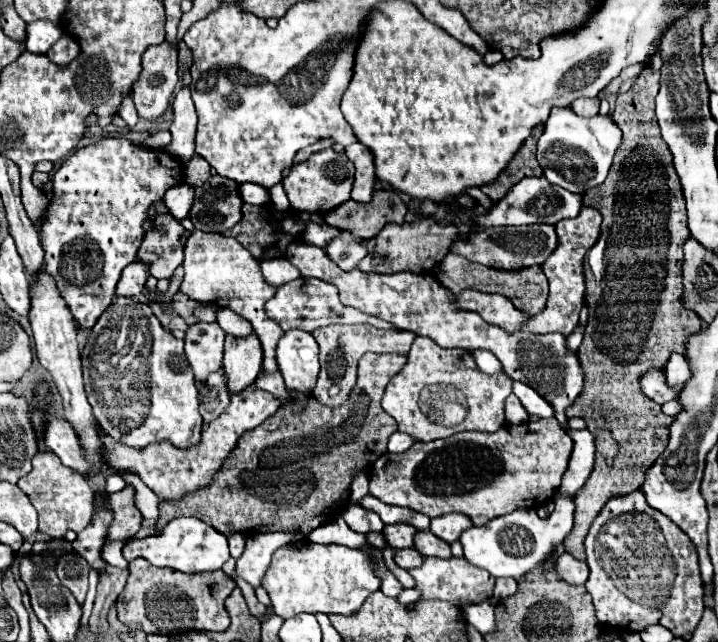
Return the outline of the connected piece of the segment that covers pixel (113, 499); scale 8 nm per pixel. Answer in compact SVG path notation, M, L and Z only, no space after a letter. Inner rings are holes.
M126 485L122 491L110 495L110 507L114 509L114 521L108 529L108 541L126 541L136 537L142 527L142 513L134 505L134 487Z

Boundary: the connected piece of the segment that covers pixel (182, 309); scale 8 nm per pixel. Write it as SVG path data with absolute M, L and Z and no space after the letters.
M176 293L174 295L174 311L188 323L188 325L194 325L196 323L196 319L194 319L194 315L192 315L192 311L198 307L198 303L196 301L192 301L192 299L188 299L186 295L182 295L182 293Z

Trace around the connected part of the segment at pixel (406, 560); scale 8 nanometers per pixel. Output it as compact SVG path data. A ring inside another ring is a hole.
M398 549L394 555L394 561L404 569L412 569L412 567L420 567L424 557L418 555L418 551L414 549Z

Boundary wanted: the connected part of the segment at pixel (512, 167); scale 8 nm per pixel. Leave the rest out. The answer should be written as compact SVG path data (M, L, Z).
M542 125L536 127L536 131L524 141L524 145L520 147L520 151L514 155L514 159L510 161L510 165L506 167L506 171L502 171L502 175L490 183L490 185L484 185L482 191L496 203L500 201L520 179L524 177L540 177L542 175L542 167L538 165L536 161L536 141L542 133Z

